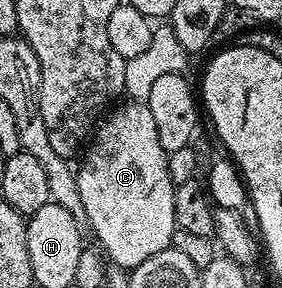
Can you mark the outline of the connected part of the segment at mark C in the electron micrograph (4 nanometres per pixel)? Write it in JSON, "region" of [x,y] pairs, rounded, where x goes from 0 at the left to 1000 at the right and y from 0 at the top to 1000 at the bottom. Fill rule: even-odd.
{"region":[[[518,354],[447,358],[426,358],[333,448],[277,559],[266,628],[273,660],[287,660],[309,778],[351,830],[348,858],[404,927],[461,938],[500,924],[514,896],[543,896],[543,882],[606,858],[628,788],[628,642],[599,618],[596,528],[571,507],[571,479],[557,479],[528,368]]]}

